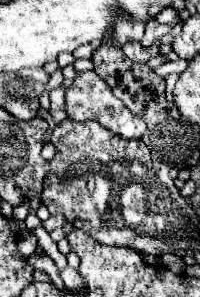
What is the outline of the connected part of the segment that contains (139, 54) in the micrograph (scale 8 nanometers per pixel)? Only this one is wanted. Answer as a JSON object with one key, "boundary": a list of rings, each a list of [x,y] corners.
{"boundary":[[[128,41],[122,51],[132,59],[132,61],[148,61],[150,57],[154,57],[158,53],[158,47],[160,47],[160,41],[154,41],[150,47],[142,47],[138,41]]]}

